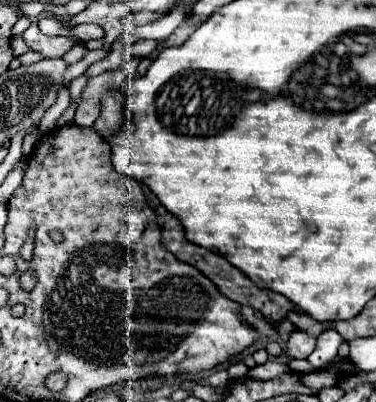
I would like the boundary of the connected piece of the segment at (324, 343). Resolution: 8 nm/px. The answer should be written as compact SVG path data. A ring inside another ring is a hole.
M322 332L318 336L314 352L308 356L308 362L314 368L322 368L322 366L330 364L336 358L336 354L338 354L340 342L342 342L342 338L340 338L338 332Z

